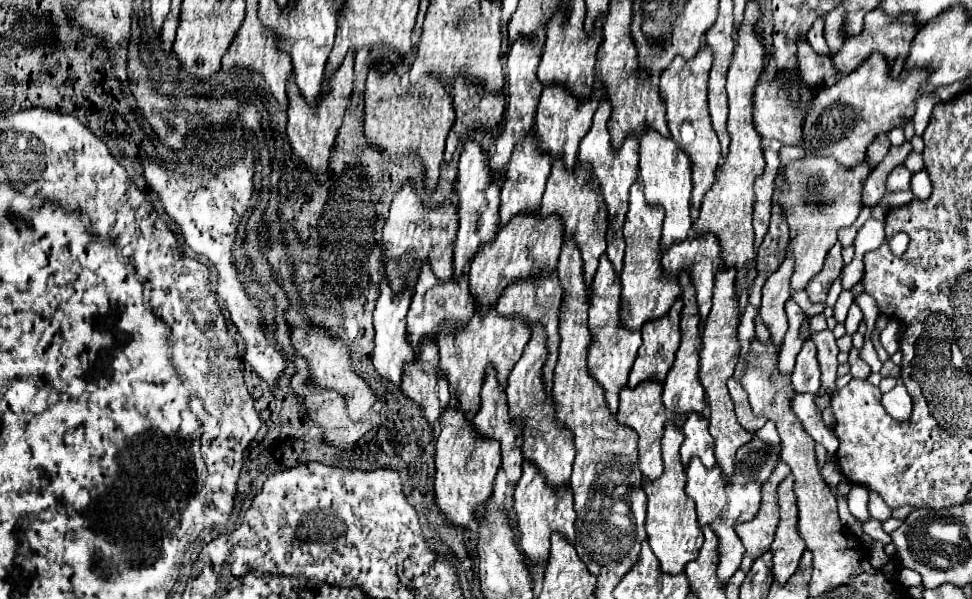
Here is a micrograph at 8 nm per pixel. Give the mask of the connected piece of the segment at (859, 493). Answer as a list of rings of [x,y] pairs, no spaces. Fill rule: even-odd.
[[[854,484],[848,492],[848,506],[858,522],[868,522],[872,518],[868,512],[868,488]]]

